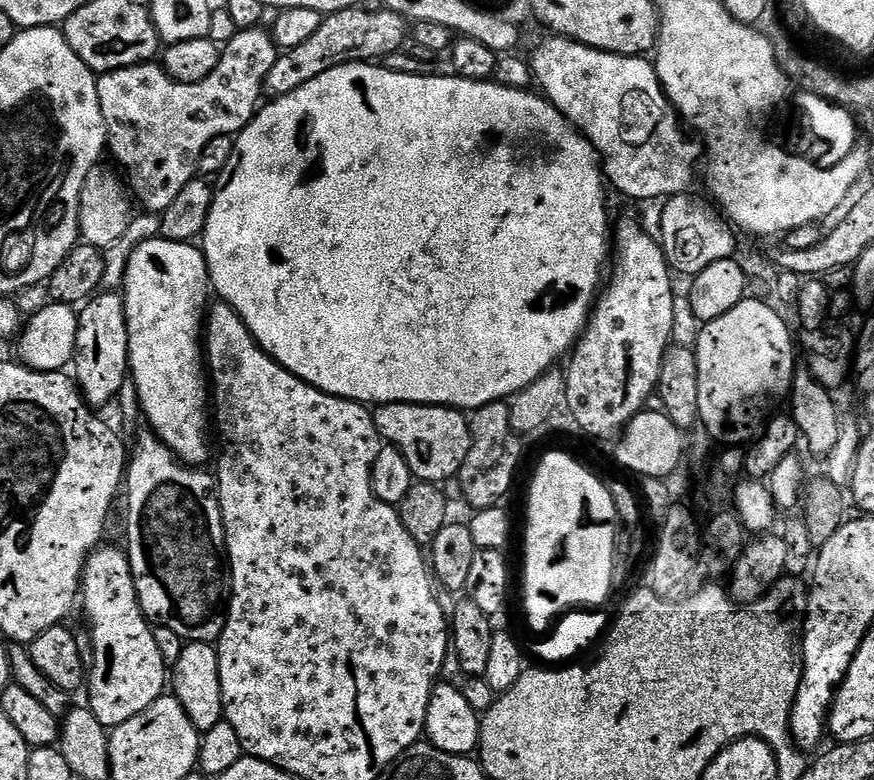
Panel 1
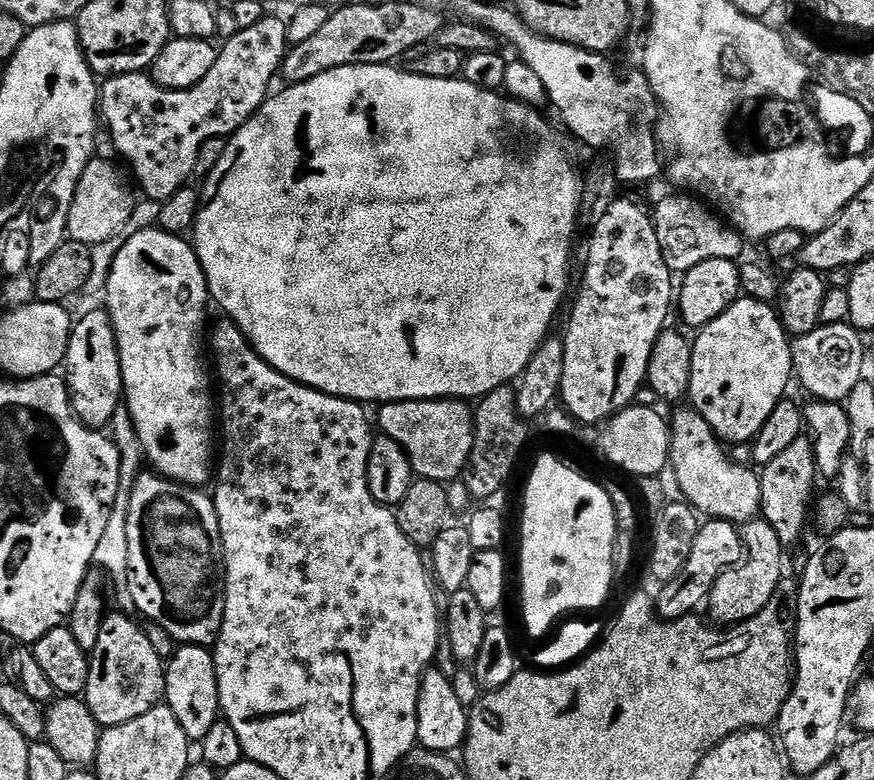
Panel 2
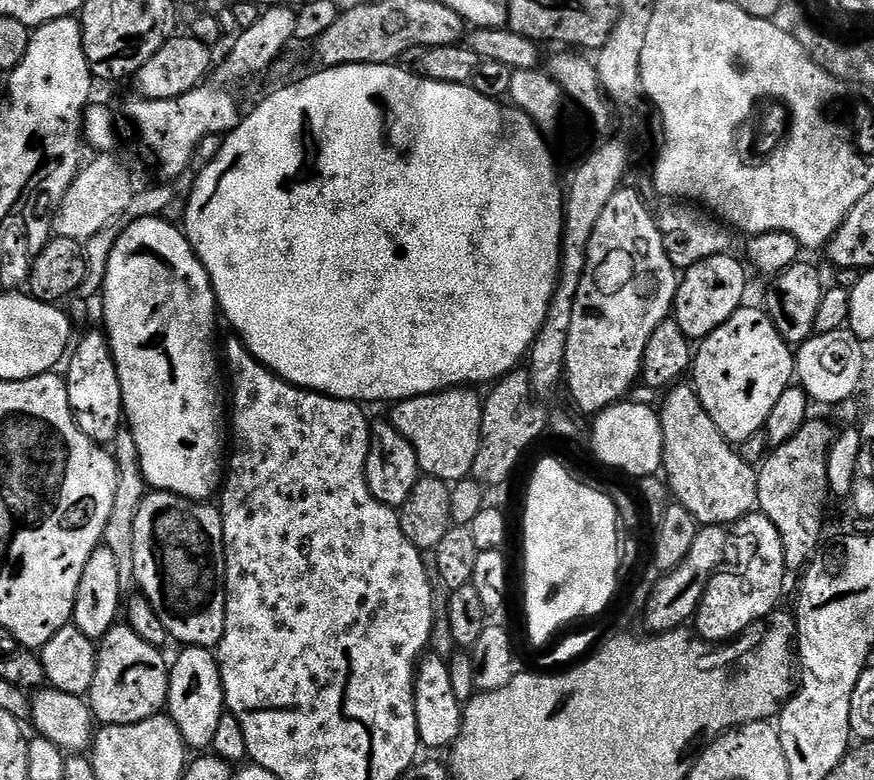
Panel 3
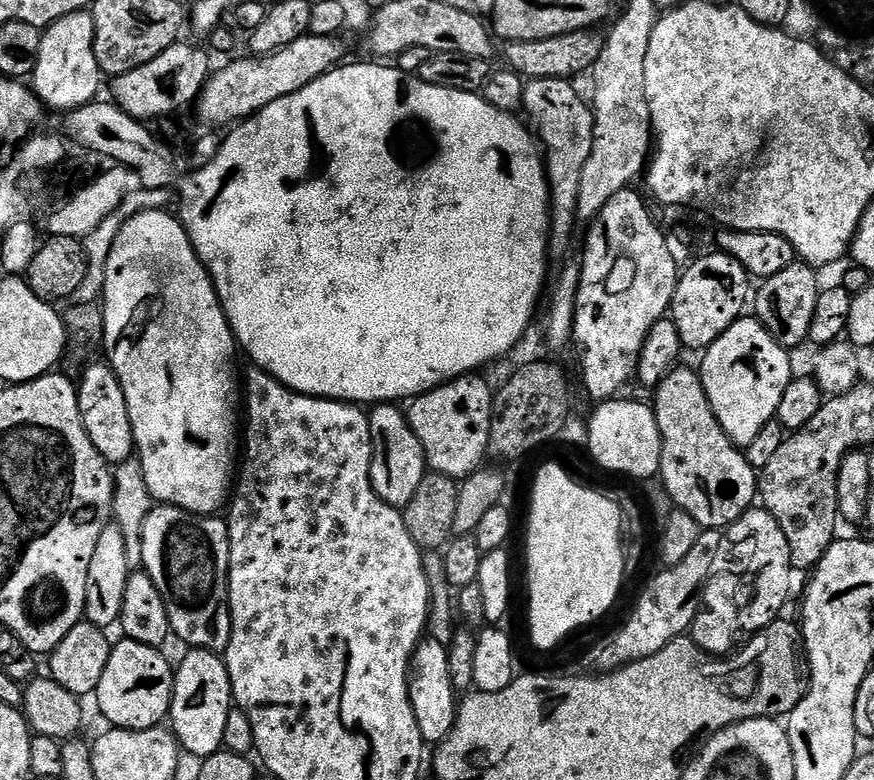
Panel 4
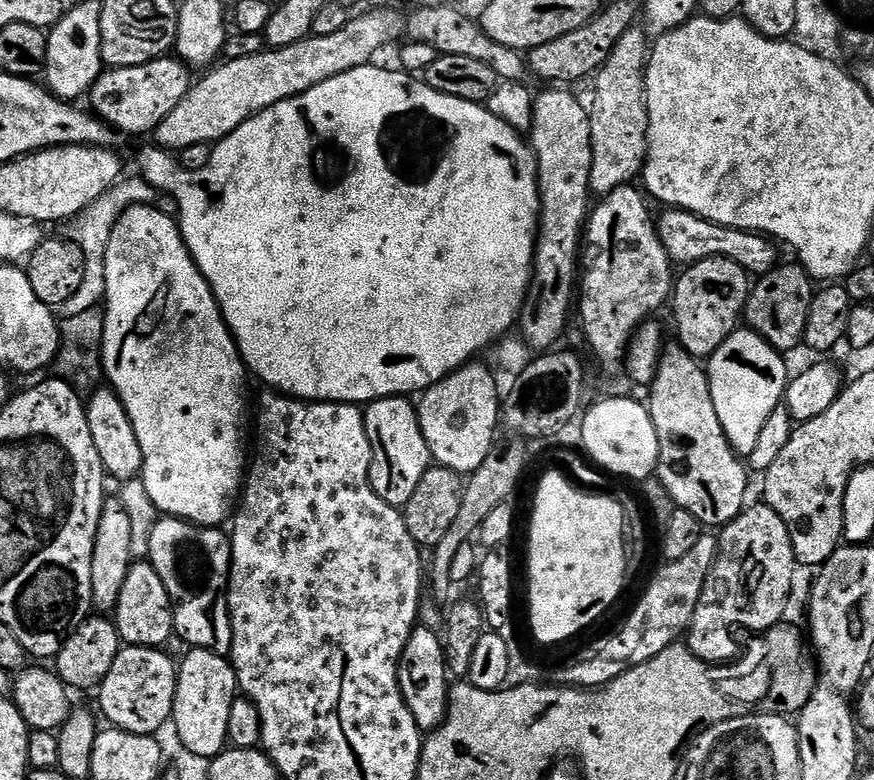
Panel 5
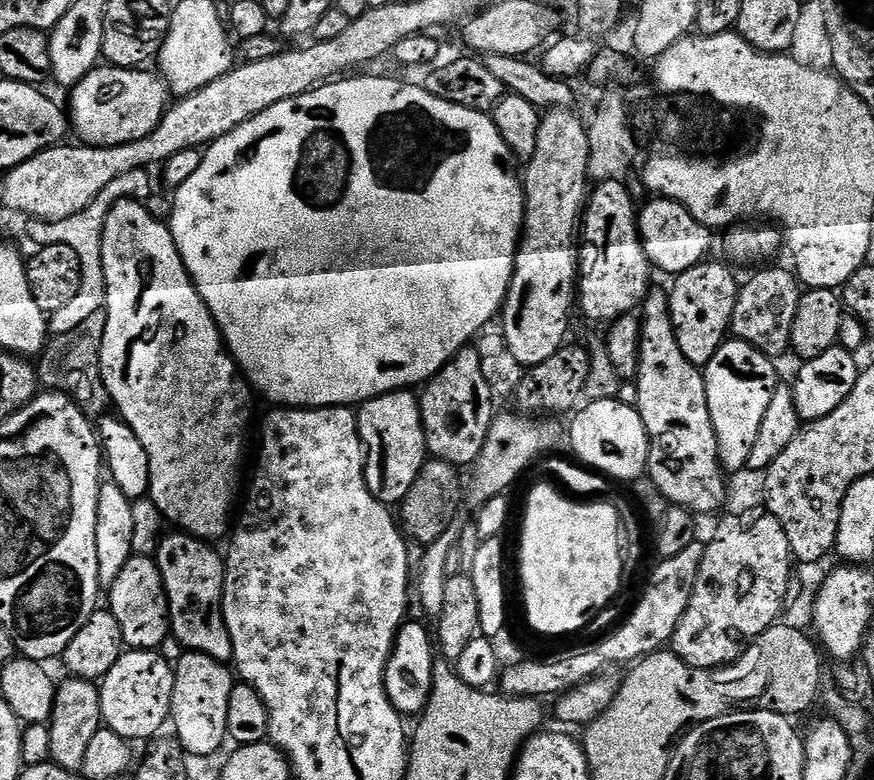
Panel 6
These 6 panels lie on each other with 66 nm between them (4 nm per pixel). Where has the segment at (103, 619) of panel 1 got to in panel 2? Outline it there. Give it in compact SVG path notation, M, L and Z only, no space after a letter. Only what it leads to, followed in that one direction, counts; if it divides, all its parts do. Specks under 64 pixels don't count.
M117 610L105 615L102 622L102 634L98 634L98 646L94 646L90 654L88 685L82 699L94 714L97 724L104 728L112 728L116 724L130 722L146 714L146 710L155 708L161 703L164 694L165 661L154 650L154 646L150 646L147 631L143 627L139 628L134 621L136 620L131 615L124 615Z

